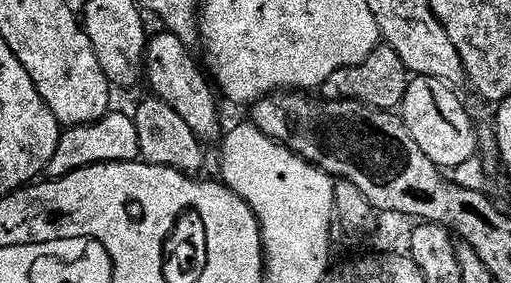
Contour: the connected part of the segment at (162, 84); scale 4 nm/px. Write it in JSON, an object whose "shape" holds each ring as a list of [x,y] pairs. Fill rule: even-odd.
{"shape":[[[160,31],[157,37],[153,36],[144,50],[144,73],[148,85],[153,89],[155,96],[166,102],[182,119],[186,119],[186,127],[194,131],[194,135],[201,139],[207,137],[219,138],[220,113],[216,110],[216,97],[214,85],[206,76],[205,70],[192,58],[193,50],[182,43],[174,34]],[[213,93],[213,94],[212,94]],[[216,96],[216,97],[215,97]]]}

